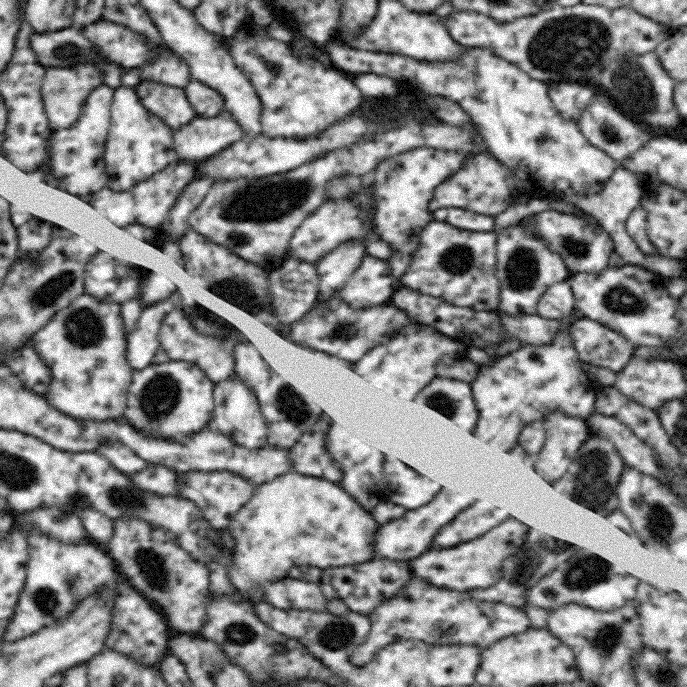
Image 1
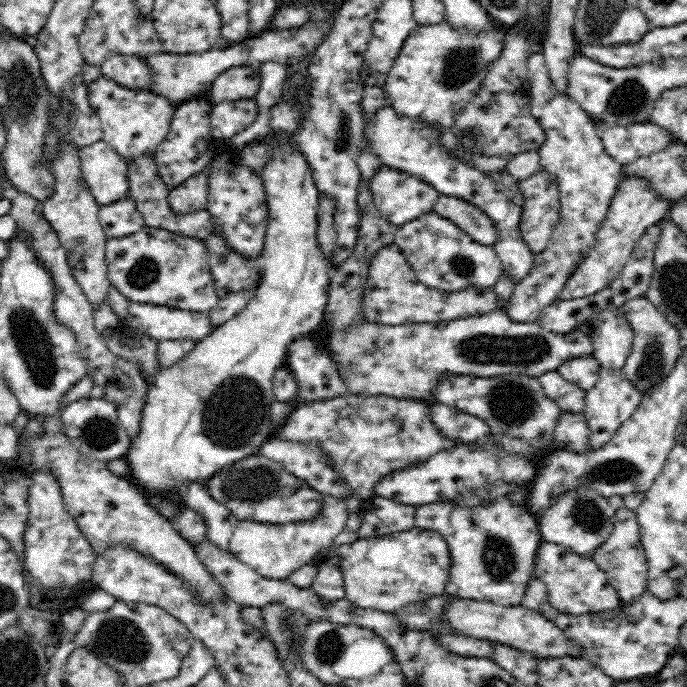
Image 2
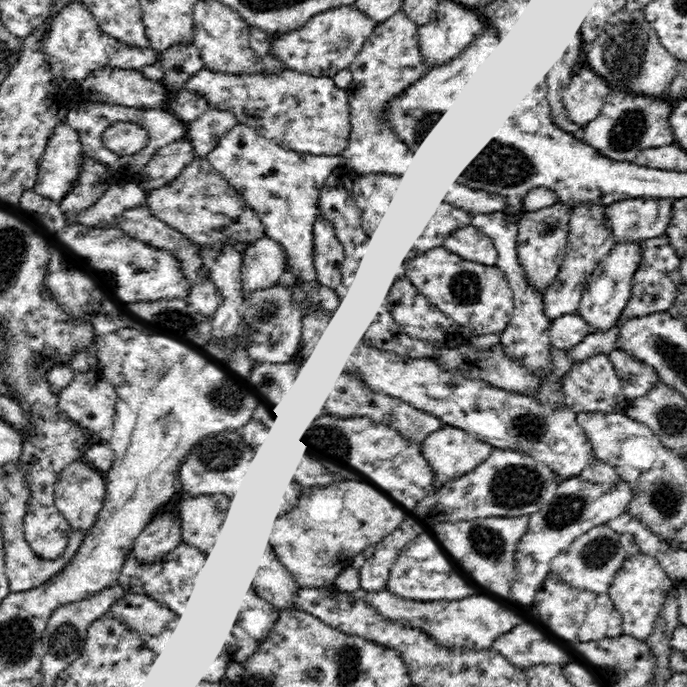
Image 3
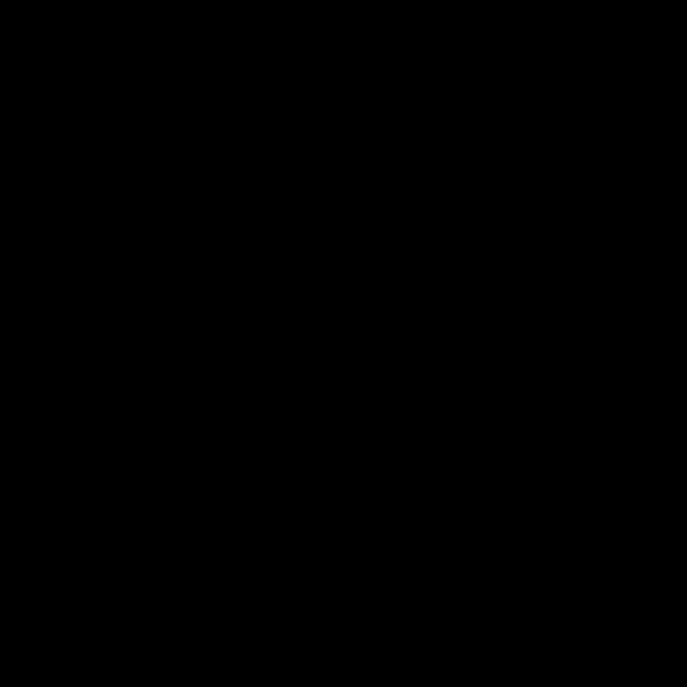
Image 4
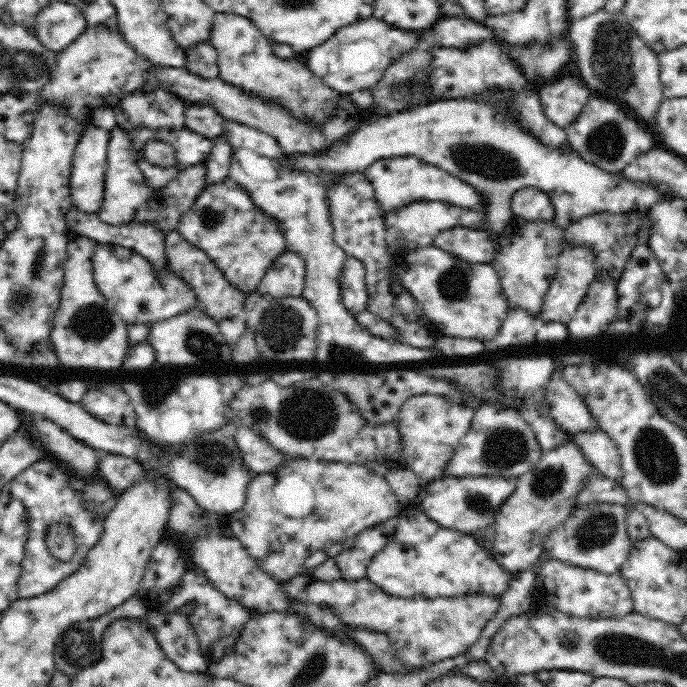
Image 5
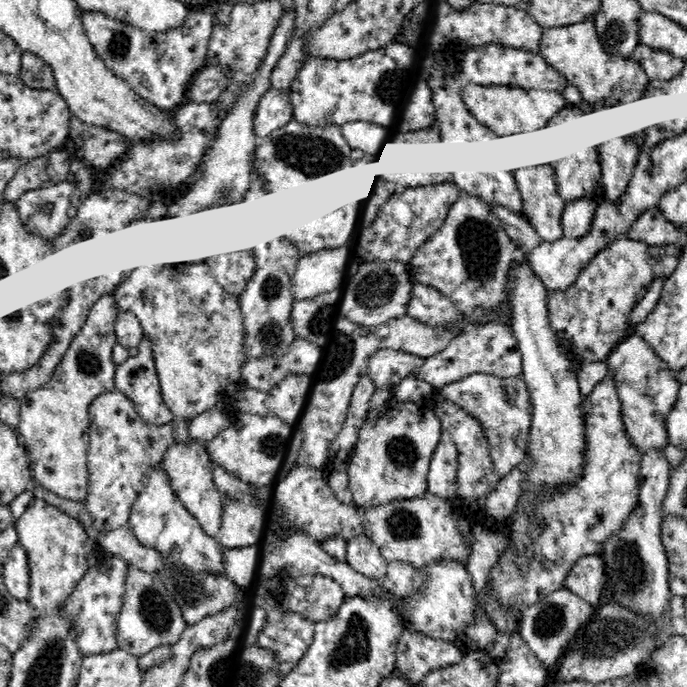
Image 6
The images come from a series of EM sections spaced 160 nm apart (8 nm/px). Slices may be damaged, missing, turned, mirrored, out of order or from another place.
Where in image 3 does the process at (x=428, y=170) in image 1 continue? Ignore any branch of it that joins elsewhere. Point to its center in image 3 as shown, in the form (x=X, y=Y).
(x=390, y=61)

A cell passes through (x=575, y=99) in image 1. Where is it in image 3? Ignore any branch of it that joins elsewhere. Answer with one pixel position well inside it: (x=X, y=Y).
(x=584, y=96)

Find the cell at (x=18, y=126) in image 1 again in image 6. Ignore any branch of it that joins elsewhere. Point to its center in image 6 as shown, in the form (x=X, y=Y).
(x=573, y=1)

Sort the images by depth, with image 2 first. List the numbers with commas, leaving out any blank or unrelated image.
2, 3, 5, 6, 1

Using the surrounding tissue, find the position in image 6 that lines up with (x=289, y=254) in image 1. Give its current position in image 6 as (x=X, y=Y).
(x=423, y=296)

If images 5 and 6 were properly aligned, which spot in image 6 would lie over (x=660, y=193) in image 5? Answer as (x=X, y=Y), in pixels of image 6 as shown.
(x=508, y=678)

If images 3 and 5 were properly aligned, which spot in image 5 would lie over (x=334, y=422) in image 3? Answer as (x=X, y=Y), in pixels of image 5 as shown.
(x=324, y=380)

